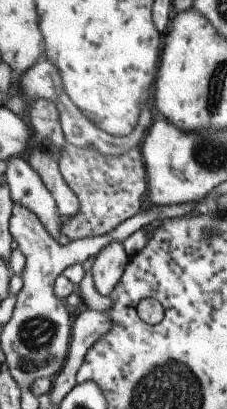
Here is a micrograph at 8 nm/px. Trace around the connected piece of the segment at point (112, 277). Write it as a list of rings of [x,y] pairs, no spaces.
[[[110,241],[102,245],[103,249],[89,262],[93,278],[93,289],[100,296],[110,296],[116,283],[123,275],[129,257],[126,256],[122,243]]]

